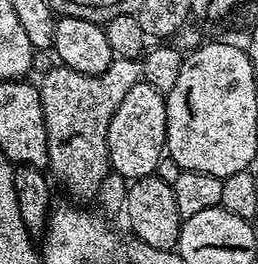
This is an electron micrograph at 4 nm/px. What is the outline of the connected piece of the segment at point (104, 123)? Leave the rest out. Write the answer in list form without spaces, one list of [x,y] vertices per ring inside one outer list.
[[[117,59],[102,73],[87,75],[78,73],[74,69],[63,65],[53,65],[49,71],[39,76],[40,104],[42,117],[46,121],[46,149],[48,150],[47,170],[60,178],[60,183],[73,195],[73,200],[95,200],[102,181],[110,172],[108,161],[108,134],[110,133],[110,117],[114,117],[114,109],[122,105],[122,97],[134,89],[134,85],[141,82],[144,69],[140,59]]]

